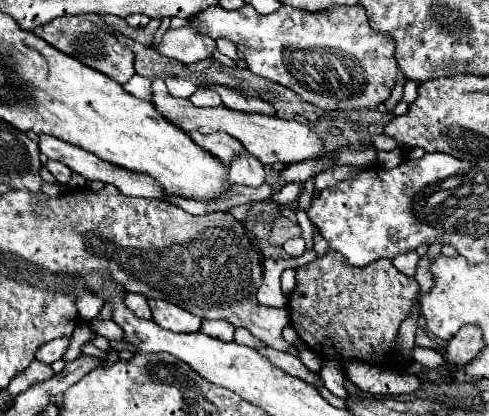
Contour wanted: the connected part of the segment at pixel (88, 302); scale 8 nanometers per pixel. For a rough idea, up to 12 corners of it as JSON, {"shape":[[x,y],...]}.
{"shape":[[96,294],[76,298],[80,318],[90,322],[102,310],[102,298]]}

